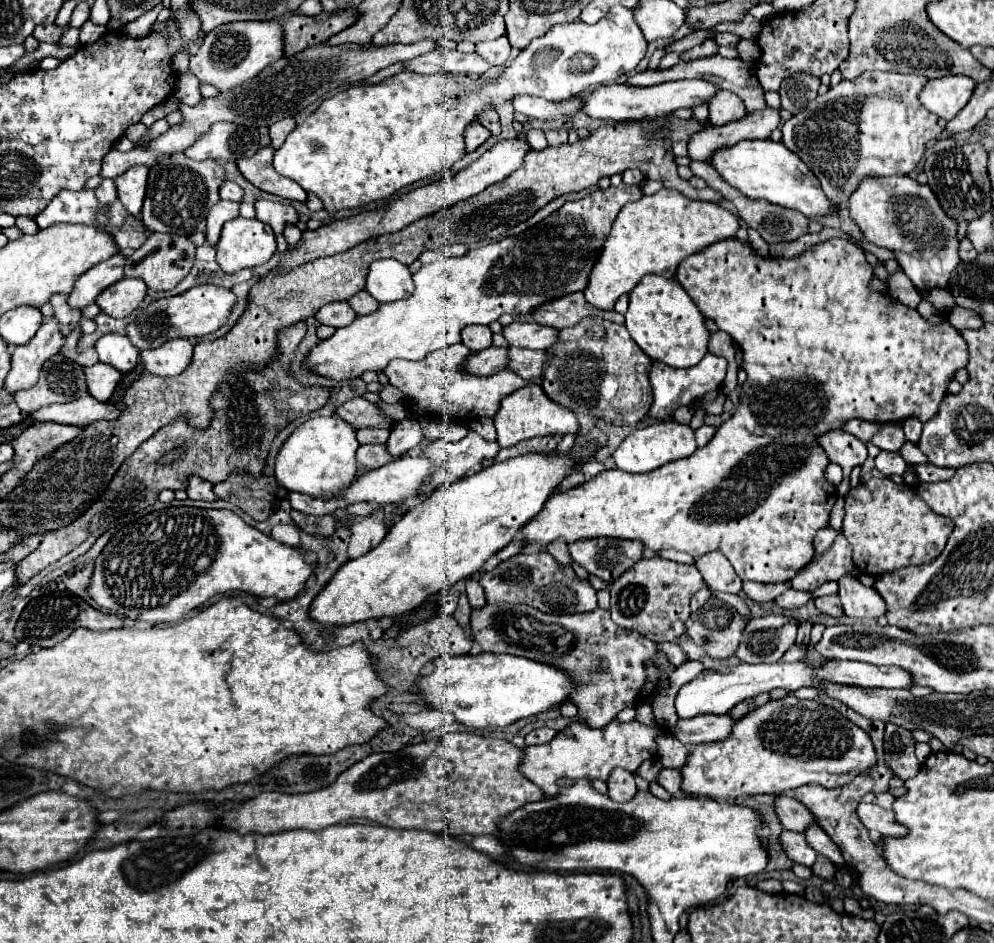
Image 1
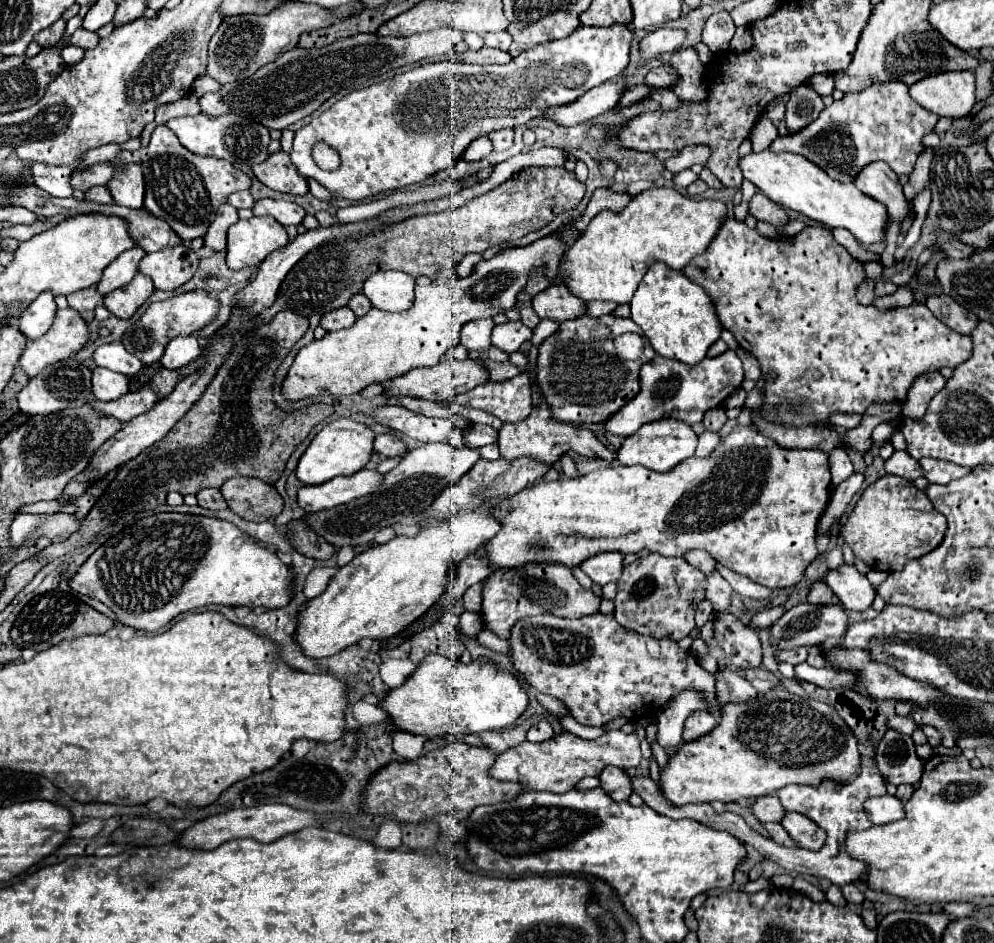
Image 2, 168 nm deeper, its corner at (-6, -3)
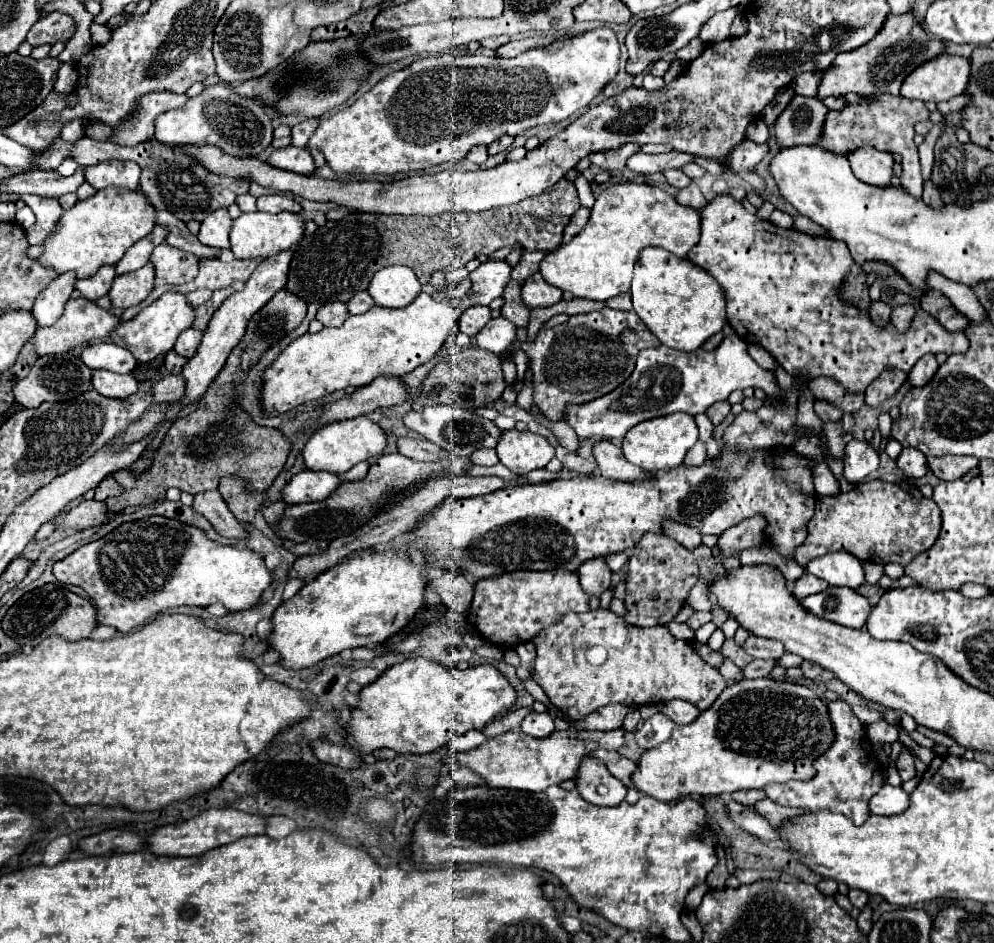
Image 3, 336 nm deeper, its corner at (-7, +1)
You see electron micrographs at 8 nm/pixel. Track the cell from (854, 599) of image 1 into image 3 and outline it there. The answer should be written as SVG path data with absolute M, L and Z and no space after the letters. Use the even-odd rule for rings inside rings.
M831 552L819 558L813 558L807 566L807 572L829 582L831 586L847 586L857 590L865 582L861 562L847 552Z

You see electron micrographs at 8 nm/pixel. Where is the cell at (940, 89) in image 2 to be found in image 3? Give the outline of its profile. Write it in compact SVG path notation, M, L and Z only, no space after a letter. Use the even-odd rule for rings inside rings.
M943 52L939 54L939 58L917 66L917 70L913 70L909 78L905 78L901 86L901 96L923 102L941 102L963 94L967 82L969 60Z

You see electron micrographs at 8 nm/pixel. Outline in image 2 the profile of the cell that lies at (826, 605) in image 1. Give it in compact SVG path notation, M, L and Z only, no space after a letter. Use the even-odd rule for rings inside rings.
M816 582L816 584L810 586L808 602L810 602L810 604L836 604L836 602L840 602L840 600L836 598L836 594L832 594L832 590L828 588L828 584Z

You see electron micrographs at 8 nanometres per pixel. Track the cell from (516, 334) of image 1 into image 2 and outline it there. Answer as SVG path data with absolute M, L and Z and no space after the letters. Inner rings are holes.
M506 322L494 328L492 344L508 354L516 352L524 342L532 340L532 330L522 322Z

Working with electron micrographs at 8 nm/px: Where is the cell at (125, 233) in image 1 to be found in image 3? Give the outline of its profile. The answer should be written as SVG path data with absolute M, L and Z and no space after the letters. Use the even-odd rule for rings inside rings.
M157 212L157 224L163 224L169 228L169 236L167 236L167 244L179 248L179 250L185 250L185 252L191 252L195 254L199 260L201 258L219 258L221 250L217 248L209 248L209 246L203 246L197 236L193 236L185 222L181 222L179 218L173 218L173 214L169 212Z

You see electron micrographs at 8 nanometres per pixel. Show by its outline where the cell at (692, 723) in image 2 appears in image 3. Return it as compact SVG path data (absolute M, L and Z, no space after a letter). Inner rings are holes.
M673 700L673 702L661 702L661 706L657 706L657 710L661 714L665 714L667 718L671 718L677 726L685 726L691 724L693 718L697 718L701 712L697 710L697 706L693 706L691 702L681 702L681 700Z

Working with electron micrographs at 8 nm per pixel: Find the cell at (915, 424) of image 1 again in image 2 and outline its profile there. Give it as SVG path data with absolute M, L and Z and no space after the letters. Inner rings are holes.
M940 372L922 374L916 384L910 388L906 402L902 404L902 416L920 420L926 414L926 406L934 394L938 394L946 386L946 378Z

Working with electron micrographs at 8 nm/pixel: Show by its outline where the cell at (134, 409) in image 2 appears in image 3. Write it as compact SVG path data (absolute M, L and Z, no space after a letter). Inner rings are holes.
M167 374L153 386L153 402L179 402L185 396L185 378L181 374Z

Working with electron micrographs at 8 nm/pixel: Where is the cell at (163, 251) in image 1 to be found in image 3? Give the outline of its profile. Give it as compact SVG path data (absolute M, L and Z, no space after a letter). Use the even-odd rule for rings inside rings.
M167 242L155 246L151 262L155 264L157 276L163 278L167 284L191 282L197 276L197 266L199 266L199 260L193 254L173 248Z

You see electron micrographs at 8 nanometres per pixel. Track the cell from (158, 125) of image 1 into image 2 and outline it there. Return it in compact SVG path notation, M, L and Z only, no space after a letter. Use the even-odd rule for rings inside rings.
M166 124L156 126L148 146L142 146L136 152L124 150L116 162L134 162L142 166L146 180L144 208L156 218L164 218L164 222L170 224L184 244L190 244L194 238L204 238L216 216L216 210L226 204L226 198L232 192L250 188L250 178L244 172L234 168L228 160L188 152Z

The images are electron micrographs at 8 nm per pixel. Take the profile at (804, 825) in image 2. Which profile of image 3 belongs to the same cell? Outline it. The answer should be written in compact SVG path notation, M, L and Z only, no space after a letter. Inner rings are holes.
M763 798L761 802L753 804L753 810L755 810L761 818L765 818L771 826L777 826L777 828L779 828L787 818L807 812L807 810L801 810L801 808L785 808L785 806L779 806L777 802L773 802L773 800L769 800L769 798Z

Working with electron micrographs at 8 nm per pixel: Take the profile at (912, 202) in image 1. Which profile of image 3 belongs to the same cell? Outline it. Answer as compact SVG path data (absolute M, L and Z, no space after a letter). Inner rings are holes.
M861 146L861 150L847 154L853 174L873 186L889 186L893 174L893 156L889 152L873 150L871 146Z

